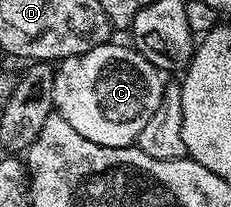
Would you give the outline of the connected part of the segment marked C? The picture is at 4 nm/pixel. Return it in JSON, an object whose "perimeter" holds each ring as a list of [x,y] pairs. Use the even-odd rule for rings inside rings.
{"perimeter":[[[109,42],[88,50],[86,54],[72,55],[61,61],[55,69],[53,102],[57,115],[66,118],[70,126],[88,141],[102,146],[115,148],[131,147],[138,139],[144,126],[149,122],[154,111],[158,110],[166,87],[162,82],[160,70],[146,61],[131,45],[122,46]]]}

